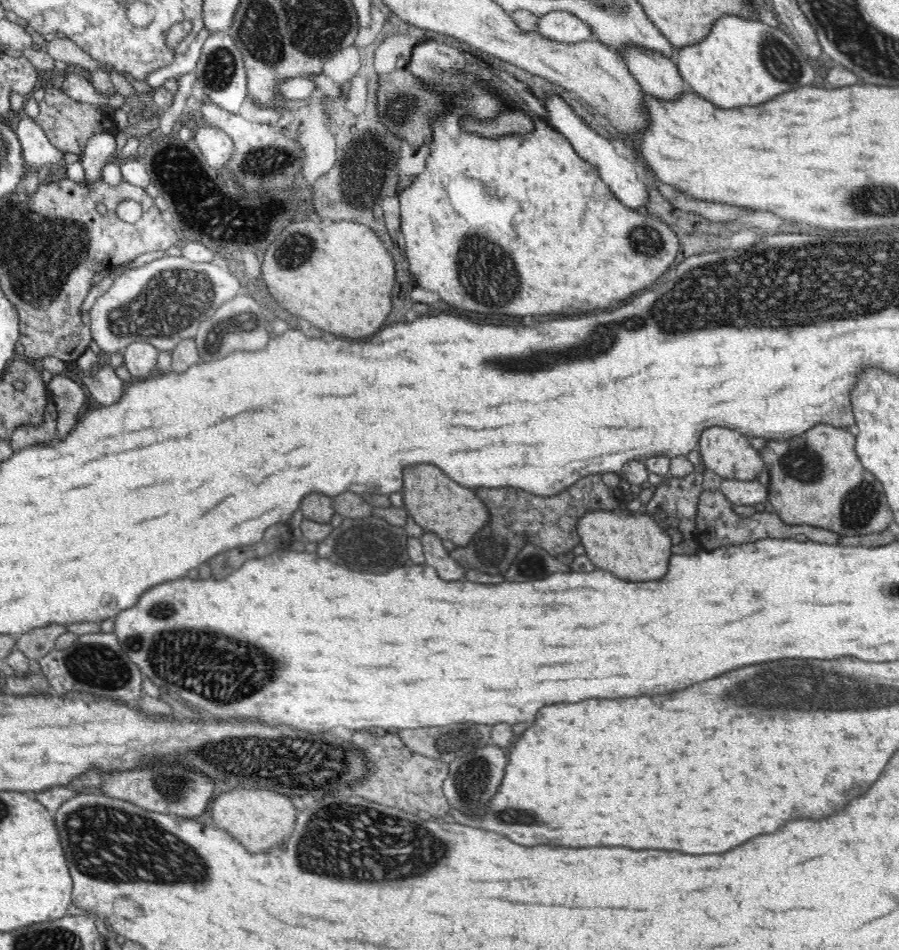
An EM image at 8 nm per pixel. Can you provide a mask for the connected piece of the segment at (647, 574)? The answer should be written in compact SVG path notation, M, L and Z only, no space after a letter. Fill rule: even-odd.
M594 510L578 520L578 536L588 558L598 570L612 572L626 582L658 582L670 570L672 538L662 530L652 516L642 516L636 510Z

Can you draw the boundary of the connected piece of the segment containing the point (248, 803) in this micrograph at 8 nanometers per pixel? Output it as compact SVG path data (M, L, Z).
M238 788L228 794L220 794L210 802L212 818L216 826L226 828L234 838L238 838L250 852L266 852L270 846L280 846L294 832L298 810L294 800L286 794L270 792L270 790L246 790Z

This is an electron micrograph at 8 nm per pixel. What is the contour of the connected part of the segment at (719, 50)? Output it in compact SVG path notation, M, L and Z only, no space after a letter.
M726 18L704 42L678 48L676 52L680 76L690 86L690 92L722 110L762 106L796 86L814 86L816 82L816 70L812 68L810 58L800 52L796 42L786 34L772 30L768 24Z

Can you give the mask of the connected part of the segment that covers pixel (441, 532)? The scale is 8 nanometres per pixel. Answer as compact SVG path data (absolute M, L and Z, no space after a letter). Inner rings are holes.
M418 466L404 470L404 502L408 514L430 534L440 536L442 540L454 542L462 552L472 544L472 540L480 534L482 528L488 526L490 512L482 504L482 500L468 488L452 482L444 472L434 466Z

